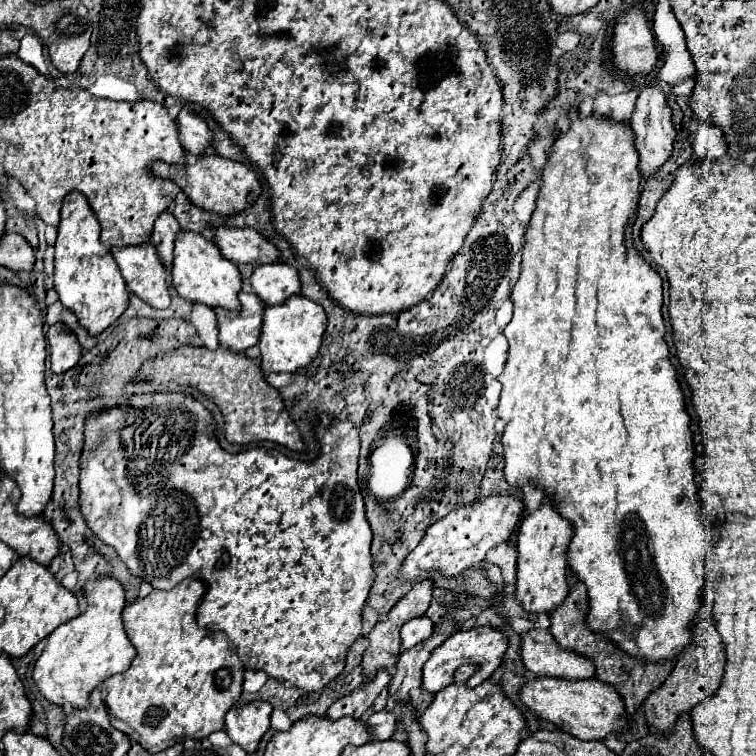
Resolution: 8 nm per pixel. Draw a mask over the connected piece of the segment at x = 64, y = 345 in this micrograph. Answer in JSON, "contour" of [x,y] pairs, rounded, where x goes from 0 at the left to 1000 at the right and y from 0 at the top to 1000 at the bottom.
{"contour":[[[73,427],[62,438],[62,451],[67,462],[67,488],[70,493],[83,493],[102,483],[107,472],[107,456],[99,440],[86,427]]]}

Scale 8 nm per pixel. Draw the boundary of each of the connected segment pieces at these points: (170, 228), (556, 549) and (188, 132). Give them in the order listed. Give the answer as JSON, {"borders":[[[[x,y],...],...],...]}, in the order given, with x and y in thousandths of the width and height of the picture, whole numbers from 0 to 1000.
{"borders":[[[[218,279],[210,284],[210,290],[205,292],[205,303],[200,308],[200,321],[208,327],[208,335],[216,345],[216,351],[224,356],[229,348],[229,319],[237,308],[237,295],[229,287],[229,282]]],[[[718,663],[716,671],[694,681],[684,708],[684,795],[697,811],[729,811],[734,800],[745,798],[745,790],[753,784],[750,774],[750,742],[745,729],[755,713],[755,694],[747,689],[726,663]]],[[[242,142],[234,152],[234,168],[237,168],[237,187],[245,200],[255,205],[266,205],[279,192],[279,171],[274,168],[271,157],[253,149],[247,142]]]]}

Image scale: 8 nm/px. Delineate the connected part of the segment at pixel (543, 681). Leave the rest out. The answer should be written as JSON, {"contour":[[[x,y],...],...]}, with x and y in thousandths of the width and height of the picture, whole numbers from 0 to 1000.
{"contour":[[[708,896],[687,911],[687,925],[697,933],[700,940],[710,943],[716,951],[729,954],[747,970],[763,978],[800,978],[803,970],[819,970],[832,962],[832,954],[824,948],[824,927],[819,917],[790,898],[734,898],[734,896]]]}

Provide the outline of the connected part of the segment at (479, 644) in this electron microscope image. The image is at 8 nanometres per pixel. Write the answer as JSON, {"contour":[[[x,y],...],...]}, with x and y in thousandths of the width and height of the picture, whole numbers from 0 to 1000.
{"contour":[[[626,829],[620,835],[604,835],[602,840],[589,845],[589,851],[583,851],[570,864],[567,874],[562,877],[562,882],[560,882],[560,911],[565,917],[575,919],[575,917],[581,917],[581,911],[586,911],[586,909],[599,903],[599,890],[602,890],[604,882],[610,882],[610,880],[631,880],[631,888],[618,901],[618,909],[626,911],[636,901],[647,898],[655,890],[655,885],[663,880],[668,858],[671,858],[671,843],[663,835],[655,835],[649,829]]]}

